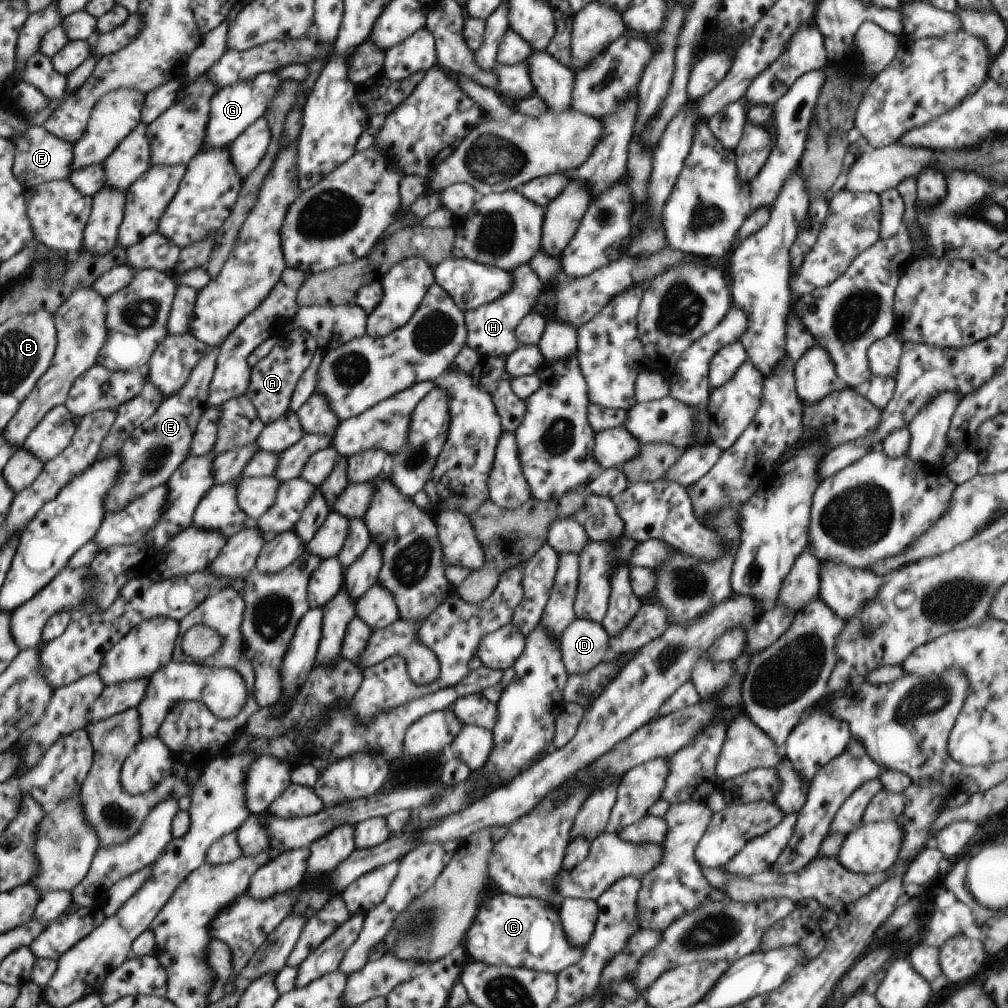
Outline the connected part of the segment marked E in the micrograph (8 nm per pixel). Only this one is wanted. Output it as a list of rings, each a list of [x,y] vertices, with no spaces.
[[[208,347],[200,362],[194,367],[187,383],[171,397],[165,397],[156,412],[142,426],[132,431],[119,450],[124,458],[126,471],[118,486],[114,486],[108,500],[106,512],[114,513],[127,507],[135,498],[142,496],[154,487],[166,485],[176,470],[191,456],[191,442],[198,430],[199,419],[210,408],[210,384],[215,374],[219,347]]]

